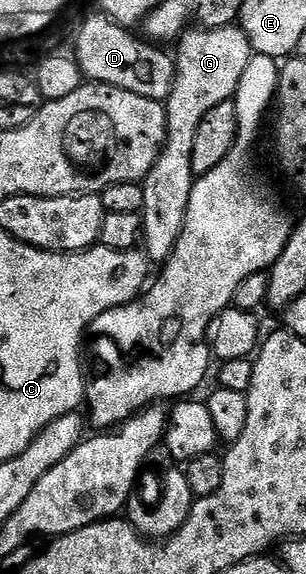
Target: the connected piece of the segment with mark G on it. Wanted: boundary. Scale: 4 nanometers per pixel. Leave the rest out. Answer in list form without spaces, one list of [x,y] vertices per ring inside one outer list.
[[[193,26],[181,33],[175,47],[177,47],[177,52],[175,51],[177,77],[173,80],[169,97],[163,101],[167,122],[165,144],[161,148],[155,166],[145,175],[143,206],[140,210],[143,251],[157,266],[164,265],[165,261],[171,258],[175,250],[175,242],[179,242],[179,234],[183,234],[183,222],[187,218],[187,206],[191,202],[191,190],[195,179],[191,170],[191,153],[199,131],[199,122],[203,122],[207,110],[215,110],[215,106],[232,100],[233,95],[237,93],[239,78],[243,78],[243,70],[247,70],[247,62],[255,55],[253,47],[249,45],[249,39],[245,36],[245,31],[239,26],[228,28]]]

